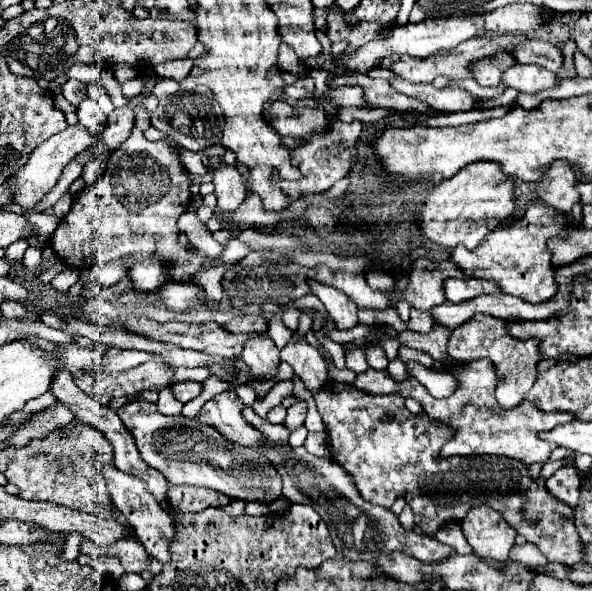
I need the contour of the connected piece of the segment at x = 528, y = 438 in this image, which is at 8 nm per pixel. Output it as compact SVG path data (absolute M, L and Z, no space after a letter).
M476 359L470 363L458 363L448 367L442 363L436 363L434 369L448 369L448 373L456 373L456 381L460 381L455 392L446 398L446 401L442 401L444 411L440 411L436 416L429 416L430 419L444 423L448 427L456 425L452 439L440 449L440 457L444 459L454 455L504 455L504 457L518 459L526 465L546 463L550 451L556 445L548 441L546 443L540 441L538 431L548 431L556 427L558 423L574 419L572 415L564 415L564 413L544 413L536 409L532 403L524 403L514 409L498 407L494 399L496 373L494 373L492 361Z

